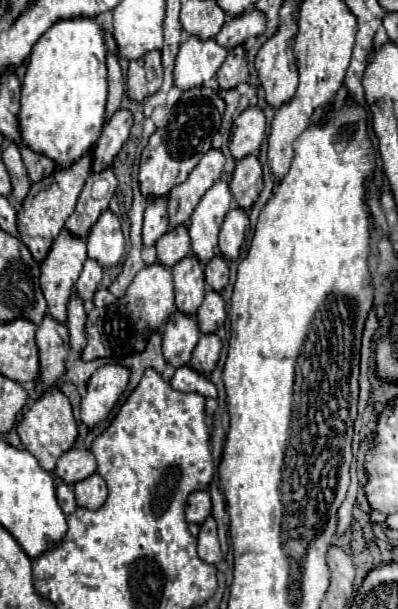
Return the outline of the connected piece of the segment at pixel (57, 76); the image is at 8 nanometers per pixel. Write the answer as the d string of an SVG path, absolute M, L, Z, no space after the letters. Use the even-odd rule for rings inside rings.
M78 18L78 20L62 20L58 24L54 24L32 48L30 54L30 62L28 62L28 70L26 76L22 80L22 98L20 98L20 112L18 112L18 124L20 124L20 134L22 134L22 142L24 146L30 146L30 150L38 150L38 154L50 154L50 158L54 158L54 164L58 164L58 168L66 168L72 166L74 162L78 162L78 158L82 158L82 154L88 154L88 150L92 150L92 146L98 142L104 122L106 122L106 46L104 46L104 36L102 36L102 28L100 24L96 24L96 18Z

